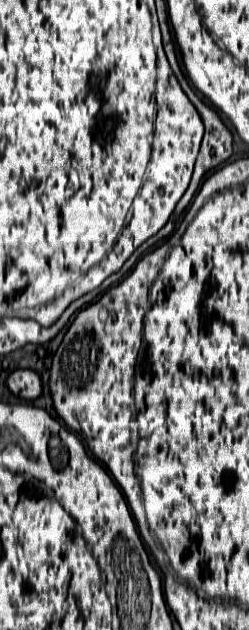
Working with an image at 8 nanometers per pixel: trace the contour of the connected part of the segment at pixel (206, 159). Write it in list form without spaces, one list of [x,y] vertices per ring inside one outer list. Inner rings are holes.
[[[160,19],[160,29],[162,29],[164,51],[166,51],[166,57],[168,57],[168,61],[170,61],[170,67],[172,67],[172,71],[174,71],[174,75],[176,75],[176,79],[178,79],[182,91],[188,95],[188,99],[192,101],[192,105],[198,109],[198,113],[200,113],[200,117],[202,117],[202,121],[204,121],[204,127],[206,127],[204,139],[202,139],[202,145],[200,145],[200,153],[198,153],[198,159],[196,159],[196,165],[194,165],[194,175],[192,175],[192,181],[198,181],[198,183],[200,183],[200,179],[202,179],[210,169],[218,167],[220,163],[224,163],[224,161],[232,155],[232,135],[230,135],[230,131],[226,129],[226,125],[222,123],[222,119],[216,115],[216,111],[214,111],[210,105],[206,105],[206,103],[200,99],[200,95],[194,91],[194,87],[188,83],[188,79],[186,79],[186,75],[184,75],[184,69],[182,69],[182,65],[180,65],[178,53],[176,53],[176,45],[174,45],[174,39],[172,39],[170,23],[168,23],[166,19]]]

